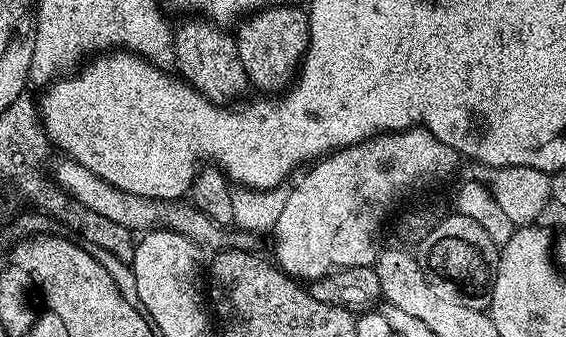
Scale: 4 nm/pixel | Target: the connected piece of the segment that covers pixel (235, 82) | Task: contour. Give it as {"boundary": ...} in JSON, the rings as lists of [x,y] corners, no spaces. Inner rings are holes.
{"boundary":[[[200,16],[190,18],[193,18],[190,22],[183,23],[181,27],[178,25],[173,31],[176,73],[189,85],[194,86],[207,101],[218,104],[236,103],[242,97],[240,94],[245,89],[250,89],[251,83],[243,68],[243,60],[239,60],[234,35],[224,34],[220,25]]]}

